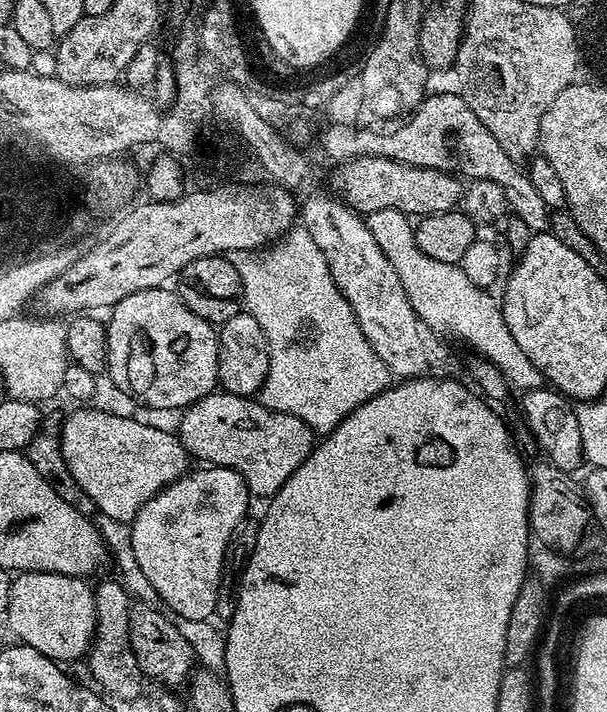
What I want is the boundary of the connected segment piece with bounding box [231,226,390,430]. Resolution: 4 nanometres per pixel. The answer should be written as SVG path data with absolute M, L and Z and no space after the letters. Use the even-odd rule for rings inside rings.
M293 226L267 250L259 254L252 250L242 252L233 255L231 261L242 278L243 307L258 321L258 326L262 326L270 346L270 370L259 390L258 399L271 412L294 414L294 418L302 418L302 422L313 430L331 430L355 408L389 387L387 366L378 358L359 328L354 310L340 293L322 250L318 250L318 242L314 242L307 228Z

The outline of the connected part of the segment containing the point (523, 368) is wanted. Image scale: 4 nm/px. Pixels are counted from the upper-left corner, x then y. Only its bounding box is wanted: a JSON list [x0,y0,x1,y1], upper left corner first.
[366,210,542,390]

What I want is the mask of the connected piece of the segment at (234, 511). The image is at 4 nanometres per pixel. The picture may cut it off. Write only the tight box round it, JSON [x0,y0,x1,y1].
[131,466,250,620]

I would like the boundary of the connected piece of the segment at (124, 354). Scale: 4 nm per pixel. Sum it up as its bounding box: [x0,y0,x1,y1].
[107,287,218,410]

